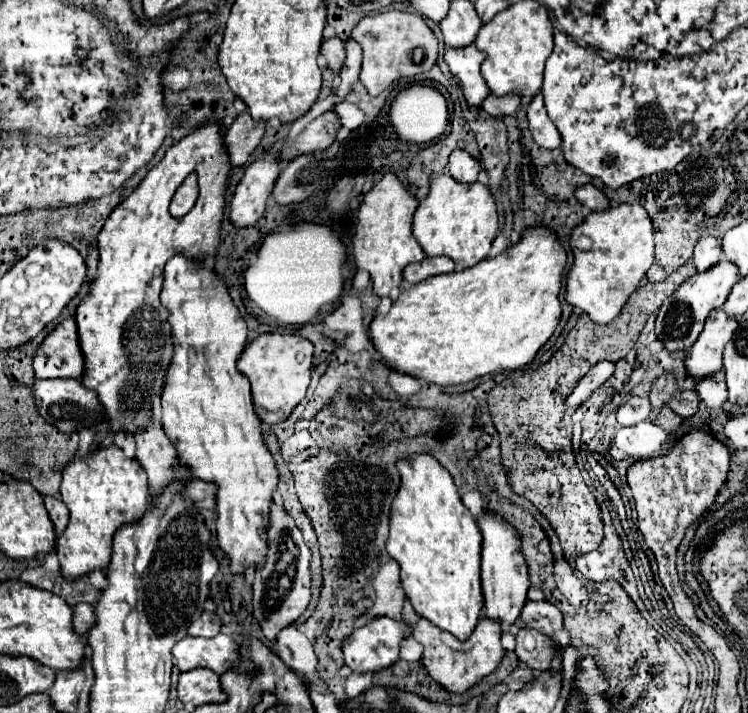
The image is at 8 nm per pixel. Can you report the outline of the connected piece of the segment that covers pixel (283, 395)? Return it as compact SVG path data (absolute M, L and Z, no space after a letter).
M264 333L248 343L242 357L238 359L238 369L252 383L254 407L264 423L274 425L284 421L294 411L294 407L304 399L312 375L312 353L312 341L302 335Z

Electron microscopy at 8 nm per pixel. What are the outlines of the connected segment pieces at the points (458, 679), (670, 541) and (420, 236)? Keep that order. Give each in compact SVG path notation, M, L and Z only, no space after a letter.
M486 617L478 621L474 633L466 641L456 639L454 635L438 629L434 623L426 619L420 619L416 625L412 625L412 629L414 639L424 645L422 663L426 665L428 673L434 677L434 681L438 681L442 687L454 693L462 693L474 683L478 683L482 677L490 675L504 657L504 649L500 645L502 629L498 629L498 621L486 621Z
M692 429L684 435L666 455L656 459L638 461L628 469L628 485L638 513L638 531L644 535L646 545L652 549L658 561L658 575L662 583L678 583L676 557L684 533L690 525L702 521L720 489L726 483L730 469L728 449L718 443L708 431Z
M446 173L434 175L430 177L428 197L420 201L414 213L412 233L424 249L426 257L446 255L458 267L472 267L488 255L492 241L498 233L498 213L494 197L482 183L464 185L454 181Z

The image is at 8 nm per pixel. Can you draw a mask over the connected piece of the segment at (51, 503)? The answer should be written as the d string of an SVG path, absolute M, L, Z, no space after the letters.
M44 497L44 503L46 503L50 519L56 525L56 535L60 535L64 531L64 527L68 525L68 509L58 497Z

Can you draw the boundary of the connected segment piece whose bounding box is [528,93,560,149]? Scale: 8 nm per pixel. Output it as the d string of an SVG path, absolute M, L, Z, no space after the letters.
M540 93L532 99L532 103L528 107L528 123L530 123L532 137L540 147L544 147L544 149L560 147L560 133L554 127L554 123L548 119Z

